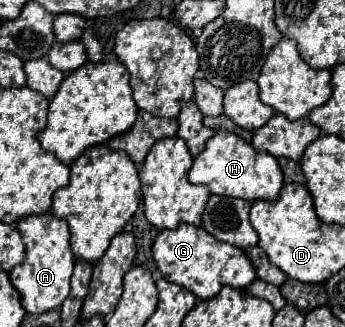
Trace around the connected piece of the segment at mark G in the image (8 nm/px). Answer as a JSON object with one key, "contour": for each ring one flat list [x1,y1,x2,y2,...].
{"contour":[[180,224,176,230,162,230,152,246,152,258,162,278,180,284,182,288,196,294,200,300,208,300,220,292,224,284,232,288,246,288,256,278,254,266,244,250,224,244,208,234,202,226]]}

